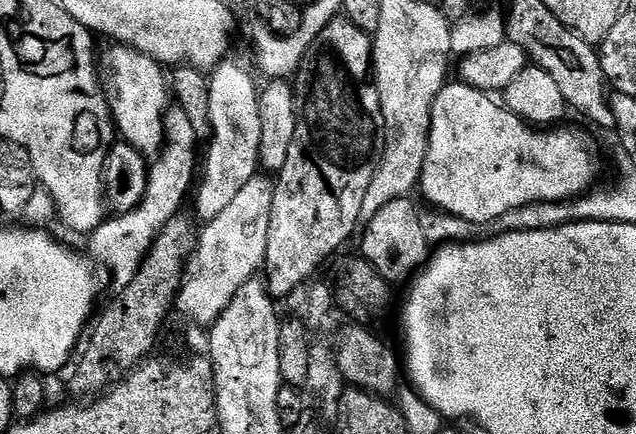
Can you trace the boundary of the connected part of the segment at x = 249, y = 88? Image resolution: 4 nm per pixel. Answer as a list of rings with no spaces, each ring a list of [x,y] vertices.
[[[230,61],[219,62],[208,78],[210,147],[202,162],[202,179],[198,182],[198,195],[194,198],[194,206],[203,220],[212,219],[224,211],[240,188],[255,178],[260,170],[260,90],[258,86],[254,87],[253,76],[240,63]]]

